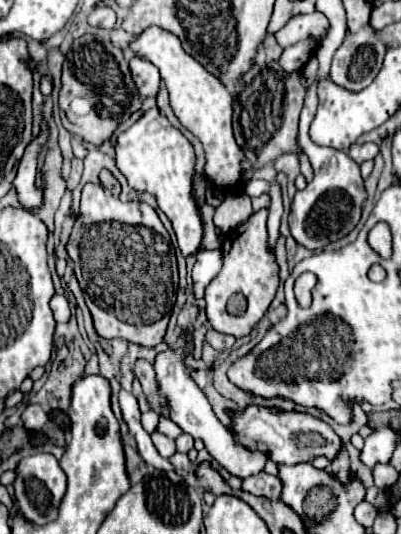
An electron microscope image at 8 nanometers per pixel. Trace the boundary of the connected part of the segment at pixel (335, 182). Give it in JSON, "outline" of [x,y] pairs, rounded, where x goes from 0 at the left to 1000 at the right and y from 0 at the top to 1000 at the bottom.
{"outline":[[[778,155],[763,170],[758,200],[748,212],[748,275],[768,290],[778,316],[783,316],[783,335],[763,346],[763,354],[738,358],[728,380],[723,380],[723,403],[718,403],[718,421],[723,436],[738,448],[743,459],[763,463],[768,470],[808,466],[818,455],[833,455],[853,444],[863,444],[898,414],[903,399],[903,380],[913,376],[913,354],[908,354],[908,335],[898,328],[898,309],[883,305],[863,287],[823,279],[823,275],[798,275],[778,272],[768,257],[768,234],[788,212],[788,155]]]}

